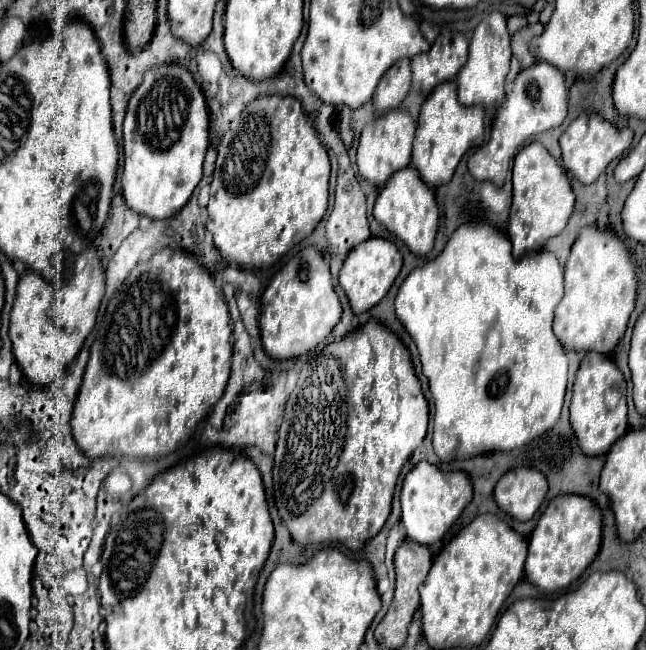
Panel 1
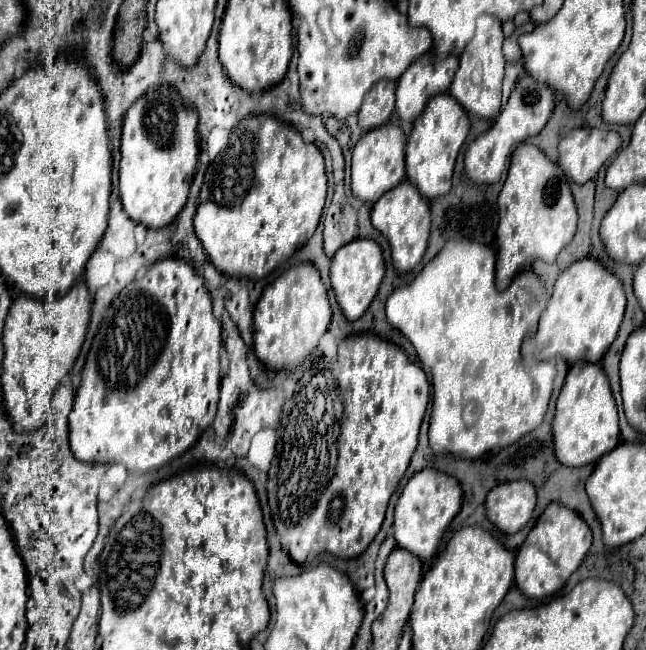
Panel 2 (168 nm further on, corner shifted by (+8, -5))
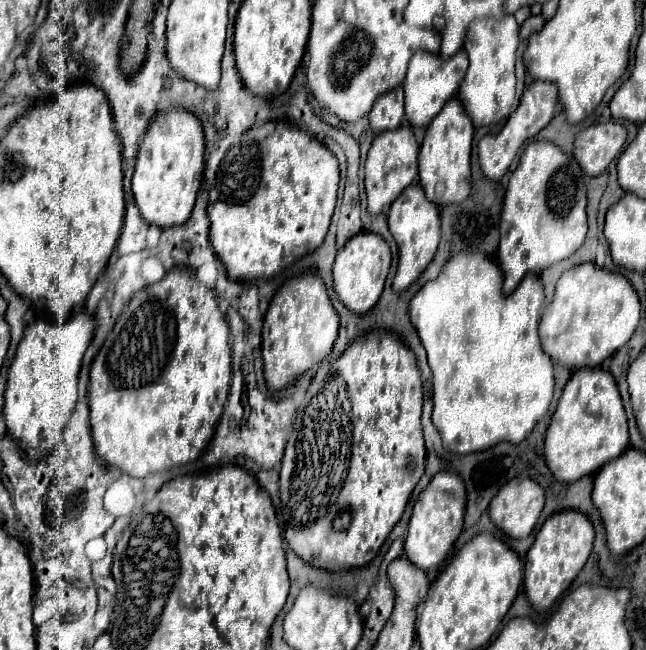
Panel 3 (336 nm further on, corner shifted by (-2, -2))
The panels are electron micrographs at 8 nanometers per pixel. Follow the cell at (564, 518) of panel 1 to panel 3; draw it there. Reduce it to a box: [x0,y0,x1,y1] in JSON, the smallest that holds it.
[524,510,594,612]

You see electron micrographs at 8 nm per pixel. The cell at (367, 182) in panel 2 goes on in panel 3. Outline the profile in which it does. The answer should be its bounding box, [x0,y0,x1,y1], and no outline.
[364,126,418,216]

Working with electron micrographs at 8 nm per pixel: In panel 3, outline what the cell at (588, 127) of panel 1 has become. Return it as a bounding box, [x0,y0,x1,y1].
[574,124,626,176]

